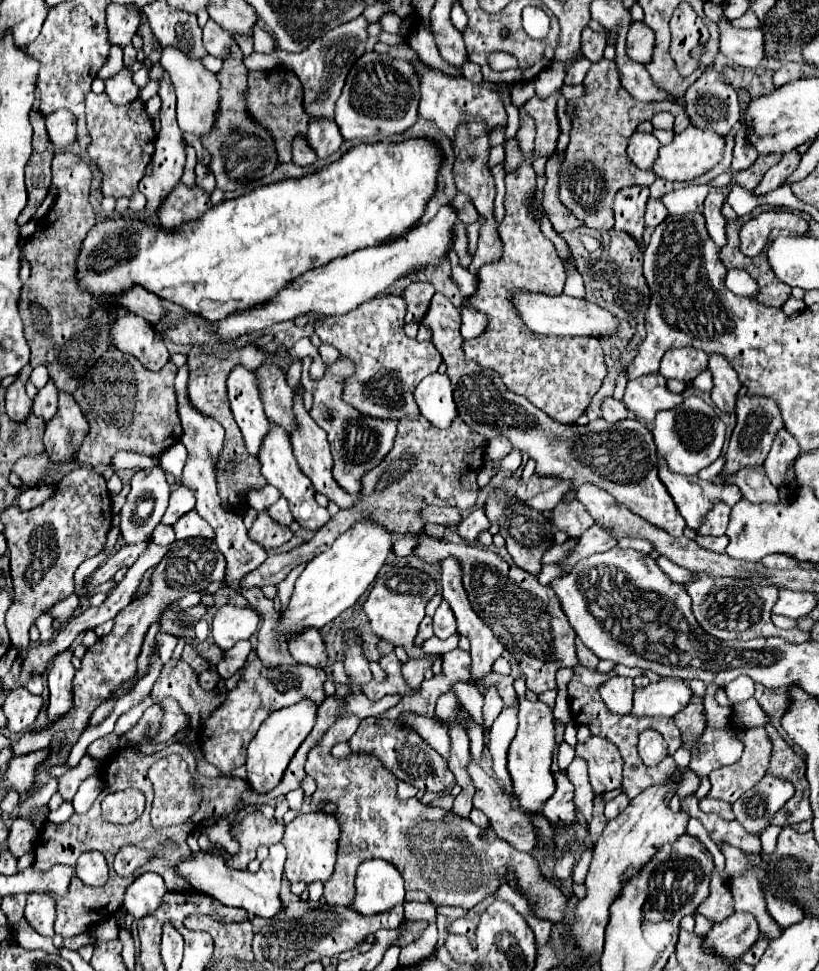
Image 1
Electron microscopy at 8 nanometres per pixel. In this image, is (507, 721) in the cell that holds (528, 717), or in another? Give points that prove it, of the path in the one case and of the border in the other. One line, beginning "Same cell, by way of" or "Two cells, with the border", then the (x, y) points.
Two cells, with the border (511, 796), (512, 785), (507, 771), (507, 757), (511, 741), (513, 741), (518, 727), (517, 713), (519, 712), (519, 708), (517, 707)

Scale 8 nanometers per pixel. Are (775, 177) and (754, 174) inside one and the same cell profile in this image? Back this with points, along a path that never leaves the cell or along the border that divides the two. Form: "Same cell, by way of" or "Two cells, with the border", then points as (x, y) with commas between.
Two cells, with the border (753, 192), (753, 189), (761, 182), (765, 173), (783, 159), (783, 154)

